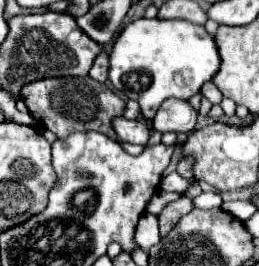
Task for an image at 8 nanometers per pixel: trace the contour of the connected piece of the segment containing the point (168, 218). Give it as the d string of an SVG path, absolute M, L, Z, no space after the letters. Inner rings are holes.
M182 194L180 200L168 204L168 206L160 212L160 216L158 216L158 220L160 220L160 236L166 236L166 234L172 230L172 226L180 220L180 216L184 216L186 212L190 212L192 208L194 208L194 206L192 206L192 200L190 200L188 196L184 196L184 194Z

